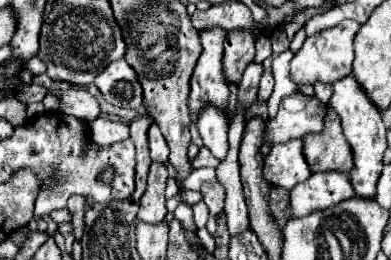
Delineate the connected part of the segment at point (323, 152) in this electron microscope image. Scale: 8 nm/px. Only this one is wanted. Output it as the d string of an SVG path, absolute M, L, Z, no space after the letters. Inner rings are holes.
M328 108L324 132L304 136L304 156L312 172L348 172L352 168L352 148L348 148L340 118L332 108Z

